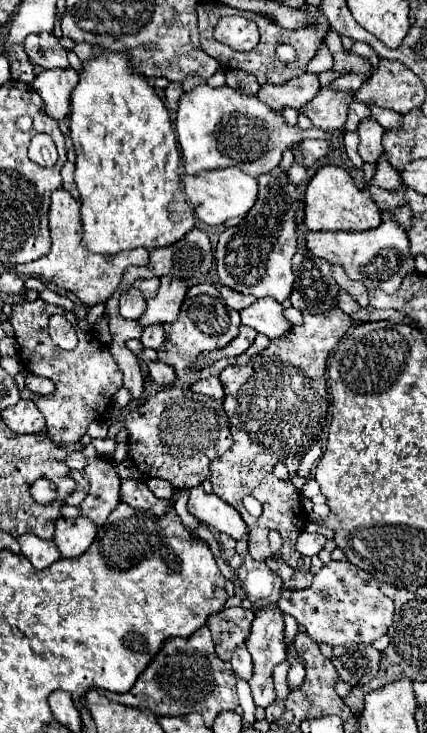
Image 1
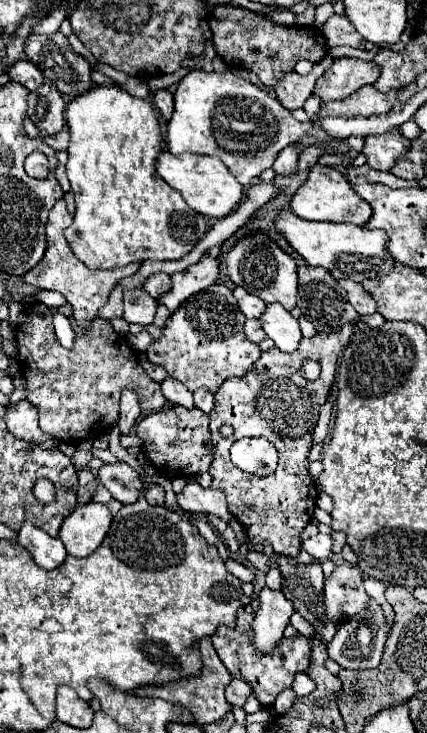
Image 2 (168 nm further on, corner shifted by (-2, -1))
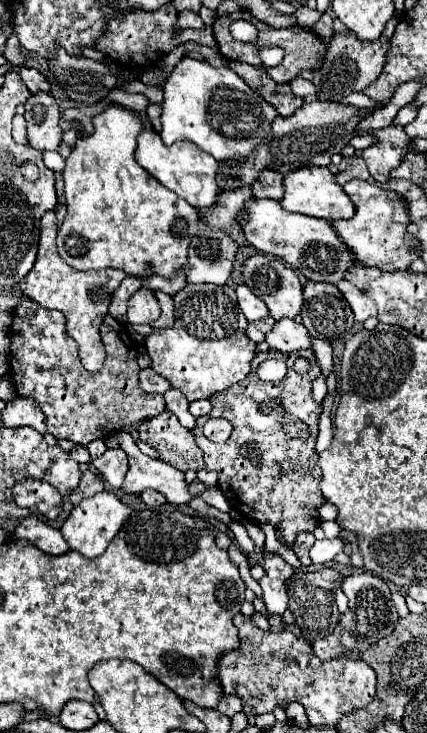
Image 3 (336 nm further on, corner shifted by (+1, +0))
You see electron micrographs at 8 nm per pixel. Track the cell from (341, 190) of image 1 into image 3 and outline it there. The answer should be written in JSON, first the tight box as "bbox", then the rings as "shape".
{"bbox":[281,166,355,220],"shape":[[[305,166],[305,168],[293,170],[291,174],[283,176],[281,206],[289,212],[299,212],[299,214],[305,214],[305,216],[315,216],[315,218],[325,218],[325,220],[351,218],[355,214],[353,202],[341,190],[341,186],[335,184],[331,170],[321,168],[321,166]]]}

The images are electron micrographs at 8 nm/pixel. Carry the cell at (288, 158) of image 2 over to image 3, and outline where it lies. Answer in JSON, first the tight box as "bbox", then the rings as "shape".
{"bbox":[253,170,283,200],"shape":[[[263,170],[257,182],[253,184],[253,196],[255,198],[271,198],[271,200],[281,200],[283,196],[283,176],[277,174],[275,170]]]}

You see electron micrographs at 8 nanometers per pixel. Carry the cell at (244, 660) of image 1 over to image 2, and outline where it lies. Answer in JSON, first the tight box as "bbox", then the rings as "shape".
{"bbox":[226,677,252,705],"shape":[[[234,677],[232,681],[230,681],[230,685],[226,687],[226,699],[232,703],[232,705],[244,705],[244,701],[246,701],[246,697],[250,695],[252,691],[250,691],[250,685],[246,683],[246,679],[238,679],[238,677]]]}

